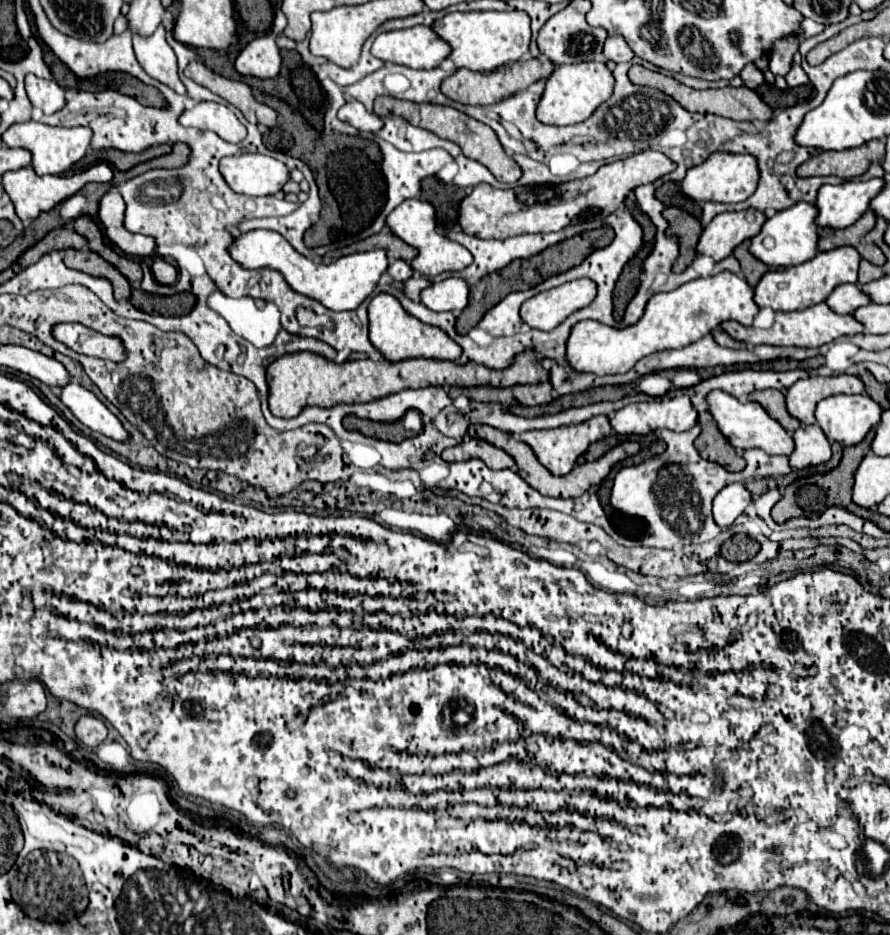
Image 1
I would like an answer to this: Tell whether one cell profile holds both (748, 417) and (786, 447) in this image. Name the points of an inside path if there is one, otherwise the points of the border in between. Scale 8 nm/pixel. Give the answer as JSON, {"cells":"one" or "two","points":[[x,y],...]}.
{"cells":"one","points":[[768,436]]}

